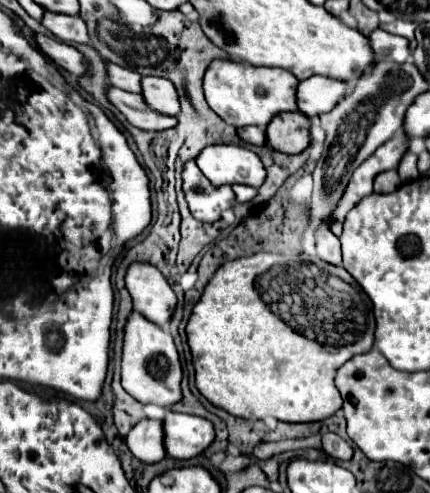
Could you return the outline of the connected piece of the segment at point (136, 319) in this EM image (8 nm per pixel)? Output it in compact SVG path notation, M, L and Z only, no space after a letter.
M132 311L124 329L122 387L140 403L172 407L182 399L180 381L182 381L182 367L170 331L156 327L154 323L148 323L148 319Z

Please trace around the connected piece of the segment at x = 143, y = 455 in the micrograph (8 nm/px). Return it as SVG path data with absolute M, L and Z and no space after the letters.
M142 419L126 439L128 449L136 459L142 463L158 463L166 457L164 451L164 431L162 431L162 421L152 421L152 419Z

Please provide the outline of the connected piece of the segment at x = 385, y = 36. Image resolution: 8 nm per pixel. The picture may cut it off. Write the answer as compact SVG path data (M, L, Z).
M384 29L372 31L370 45L372 45L372 49L378 57L386 57L386 59L392 59L392 61L398 61L398 63L406 61L408 53L410 53L408 39L404 39L400 35L392 35Z

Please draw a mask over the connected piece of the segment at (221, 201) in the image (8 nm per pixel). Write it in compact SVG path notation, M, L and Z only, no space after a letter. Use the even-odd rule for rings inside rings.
M188 161L184 167L184 193L194 219L202 223L214 223L220 219L222 211L232 207L234 191L230 187L212 187L208 179L198 169L196 161Z

